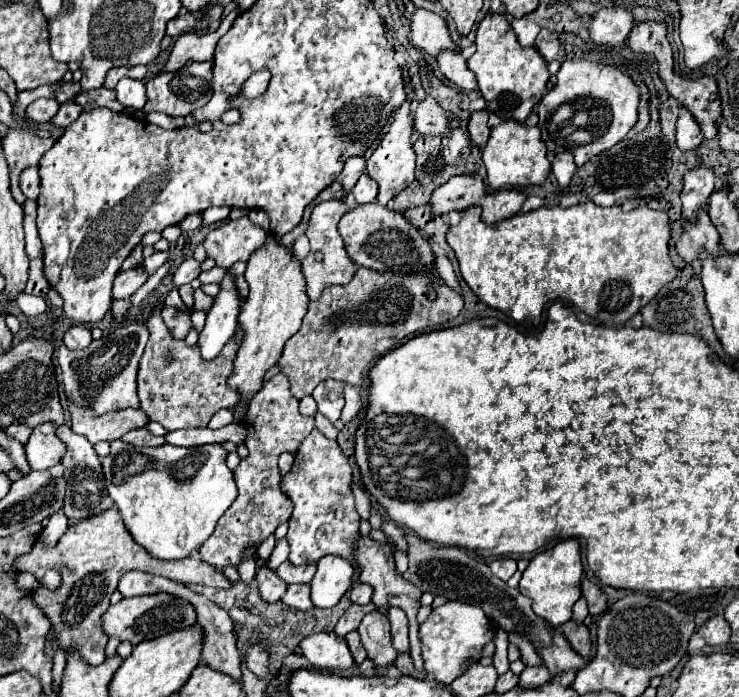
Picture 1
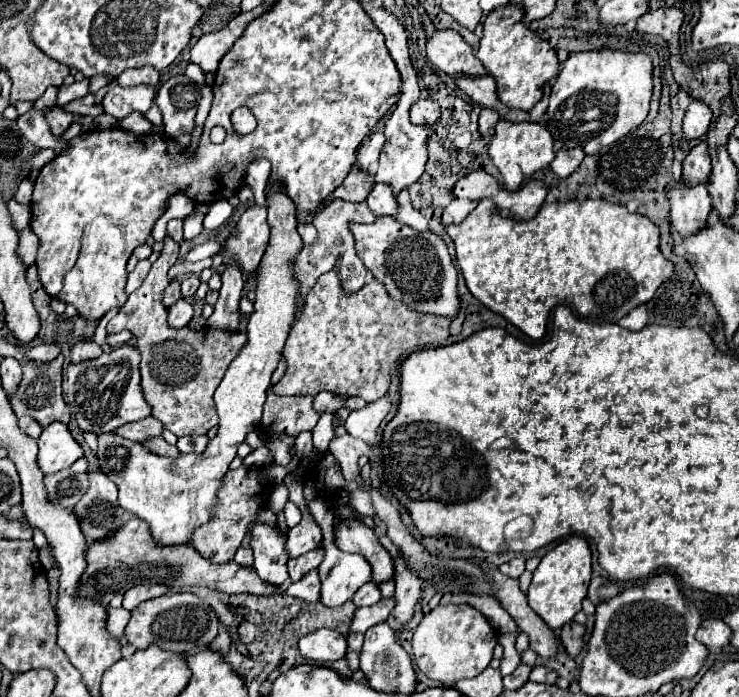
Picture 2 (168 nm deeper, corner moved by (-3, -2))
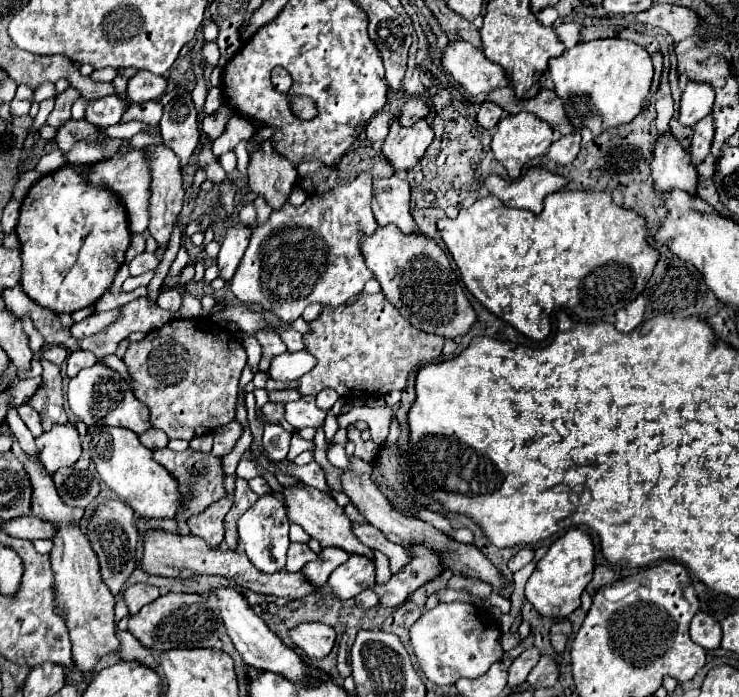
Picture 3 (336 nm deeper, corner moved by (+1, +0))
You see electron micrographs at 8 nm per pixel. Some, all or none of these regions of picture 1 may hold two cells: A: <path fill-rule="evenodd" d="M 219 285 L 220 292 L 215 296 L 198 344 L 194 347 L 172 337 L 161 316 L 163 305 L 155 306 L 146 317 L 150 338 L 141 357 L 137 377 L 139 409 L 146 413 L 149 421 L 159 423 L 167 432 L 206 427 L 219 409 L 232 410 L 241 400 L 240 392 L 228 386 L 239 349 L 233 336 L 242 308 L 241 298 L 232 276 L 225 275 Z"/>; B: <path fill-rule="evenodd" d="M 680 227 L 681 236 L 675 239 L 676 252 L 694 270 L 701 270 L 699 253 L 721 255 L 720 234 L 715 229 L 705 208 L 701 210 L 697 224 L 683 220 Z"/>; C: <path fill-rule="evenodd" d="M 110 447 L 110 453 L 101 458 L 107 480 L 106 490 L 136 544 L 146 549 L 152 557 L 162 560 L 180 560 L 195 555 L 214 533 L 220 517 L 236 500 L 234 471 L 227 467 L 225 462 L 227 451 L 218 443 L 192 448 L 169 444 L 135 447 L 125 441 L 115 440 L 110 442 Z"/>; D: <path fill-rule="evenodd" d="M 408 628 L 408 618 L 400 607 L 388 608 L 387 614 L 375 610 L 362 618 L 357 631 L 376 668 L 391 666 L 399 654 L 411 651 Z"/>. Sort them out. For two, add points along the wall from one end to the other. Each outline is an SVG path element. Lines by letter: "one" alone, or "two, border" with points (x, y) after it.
A: two, border (232, 338), (224, 345), (218, 355), (211, 360), (204, 360), (200, 356), (197, 344)
B: one
C: one
D: two, border (387, 614), (391, 642), (398, 654)

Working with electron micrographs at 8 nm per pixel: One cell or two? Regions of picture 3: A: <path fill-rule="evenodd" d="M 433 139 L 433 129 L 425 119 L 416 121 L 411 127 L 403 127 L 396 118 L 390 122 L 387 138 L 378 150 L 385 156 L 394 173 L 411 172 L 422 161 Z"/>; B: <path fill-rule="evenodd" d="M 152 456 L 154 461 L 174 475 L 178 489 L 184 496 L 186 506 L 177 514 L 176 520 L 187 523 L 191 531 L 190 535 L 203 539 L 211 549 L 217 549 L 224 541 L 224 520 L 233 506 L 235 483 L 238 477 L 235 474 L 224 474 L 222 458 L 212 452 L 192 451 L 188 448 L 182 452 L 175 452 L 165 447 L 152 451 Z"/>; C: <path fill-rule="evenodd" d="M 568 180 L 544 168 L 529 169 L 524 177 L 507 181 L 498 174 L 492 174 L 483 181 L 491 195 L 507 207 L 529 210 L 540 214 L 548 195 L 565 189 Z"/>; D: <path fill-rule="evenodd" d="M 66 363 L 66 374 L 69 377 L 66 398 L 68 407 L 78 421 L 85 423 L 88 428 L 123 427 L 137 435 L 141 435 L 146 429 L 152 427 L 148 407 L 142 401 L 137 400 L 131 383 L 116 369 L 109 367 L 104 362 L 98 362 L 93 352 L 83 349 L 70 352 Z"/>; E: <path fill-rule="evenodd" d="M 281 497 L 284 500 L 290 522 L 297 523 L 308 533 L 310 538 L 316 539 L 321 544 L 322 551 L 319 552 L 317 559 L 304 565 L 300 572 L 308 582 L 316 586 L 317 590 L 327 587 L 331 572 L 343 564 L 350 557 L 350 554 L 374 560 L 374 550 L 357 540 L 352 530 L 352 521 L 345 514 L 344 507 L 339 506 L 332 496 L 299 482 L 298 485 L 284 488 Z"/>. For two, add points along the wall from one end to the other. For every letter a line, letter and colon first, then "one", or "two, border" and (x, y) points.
A: one
B: two, border (223, 473), (222, 484), (225, 494), (209, 504), (201, 512), (192, 514), (186, 522)
C: one
D: two, border (97, 362), (82, 368), (69, 378)
E: two, border (322, 548), (336, 546), (349, 554)

